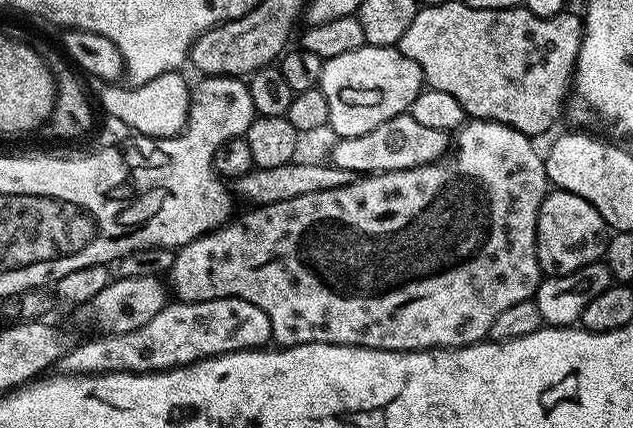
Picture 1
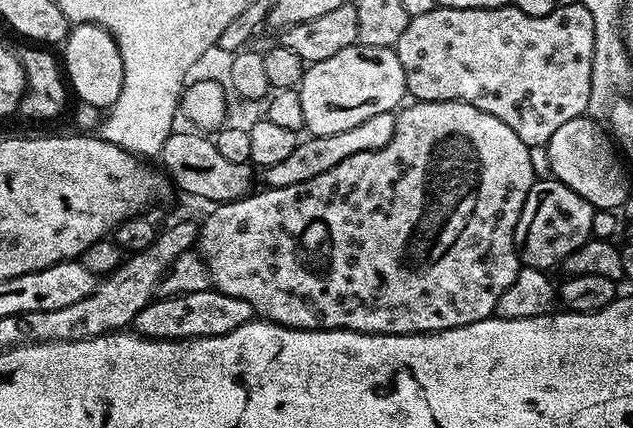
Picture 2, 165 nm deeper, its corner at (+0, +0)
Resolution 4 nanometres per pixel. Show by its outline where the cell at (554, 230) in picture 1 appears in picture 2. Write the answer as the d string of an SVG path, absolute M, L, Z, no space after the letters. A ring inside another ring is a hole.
M555 178L537 179L530 186L530 194L526 194L526 202L522 206L520 221L516 227L518 251L521 265L530 268L552 270L552 267L563 265L564 260L578 246L593 239L592 214L593 207L562 181Z

